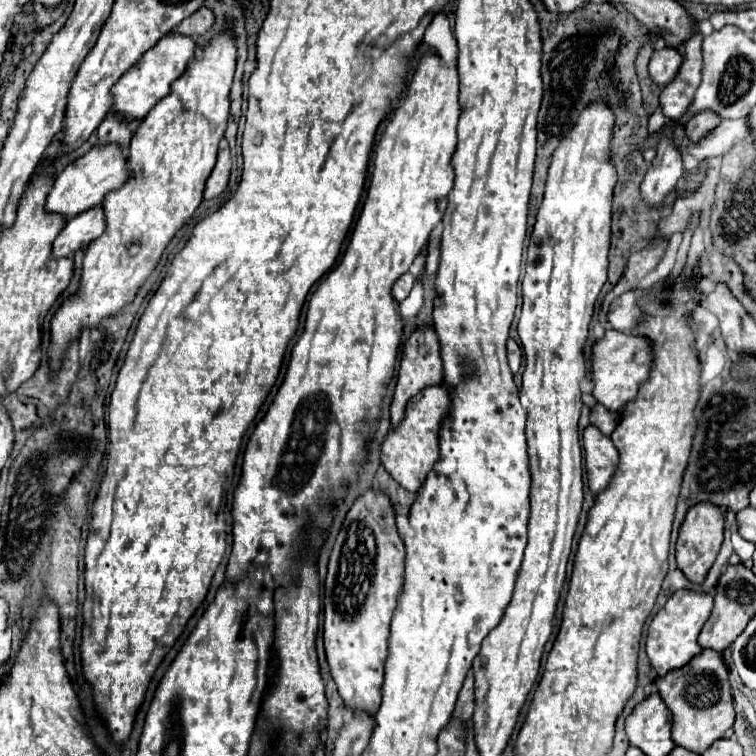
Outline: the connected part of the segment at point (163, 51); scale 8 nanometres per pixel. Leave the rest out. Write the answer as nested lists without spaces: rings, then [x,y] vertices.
[[[170,32],[154,48],[150,48],[114,86],[114,112],[126,116],[128,120],[144,118],[164,96],[170,94],[170,84],[184,74],[188,62],[194,58],[196,42],[190,36]]]

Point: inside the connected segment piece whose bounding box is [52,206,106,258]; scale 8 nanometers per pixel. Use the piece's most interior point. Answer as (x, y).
(80, 231)

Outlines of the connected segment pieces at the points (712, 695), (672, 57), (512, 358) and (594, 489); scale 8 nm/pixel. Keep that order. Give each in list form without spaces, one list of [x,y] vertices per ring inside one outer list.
[[[702,650],[686,666],[670,670],[666,676],[656,680],[662,700],[672,710],[672,740],[674,744],[702,754],[714,740],[722,738],[724,732],[734,724],[732,690],[728,684],[728,668],[722,656],[714,650]]]
[[[668,46],[656,48],[648,66],[650,76],[658,84],[670,84],[670,80],[674,80],[674,76],[682,66],[682,60],[684,60],[684,52],[680,48],[668,48]]]
[[[508,338],[508,364],[510,364],[512,374],[518,372],[520,362],[522,362],[522,350],[520,350],[520,346],[512,338]]]
[[[592,424],[584,430],[582,446],[584,446],[588,486],[590,492],[596,496],[612,482],[614,472],[618,470],[618,450],[614,448],[612,440]]]

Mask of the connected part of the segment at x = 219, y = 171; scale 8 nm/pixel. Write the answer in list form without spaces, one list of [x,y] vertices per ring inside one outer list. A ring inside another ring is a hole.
[[[222,140],[220,142],[220,152],[218,152],[218,162],[206,182],[206,190],[204,190],[204,198],[216,198],[220,196],[226,186],[228,186],[228,178],[230,178],[230,168],[232,168],[232,158],[230,158],[230,150],[228,150],[228,142]]]

